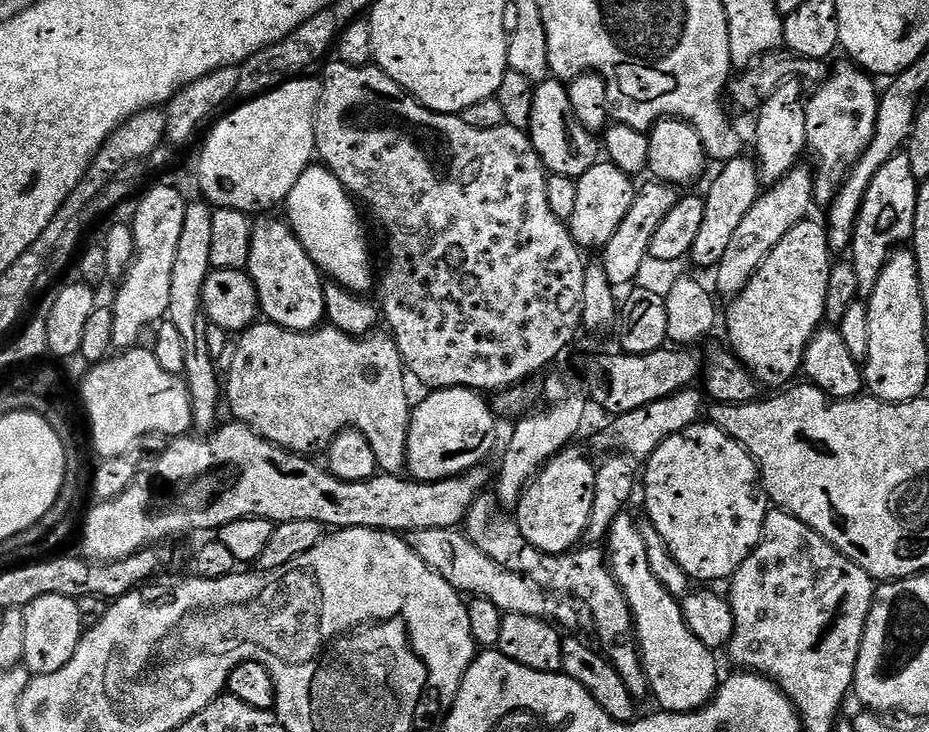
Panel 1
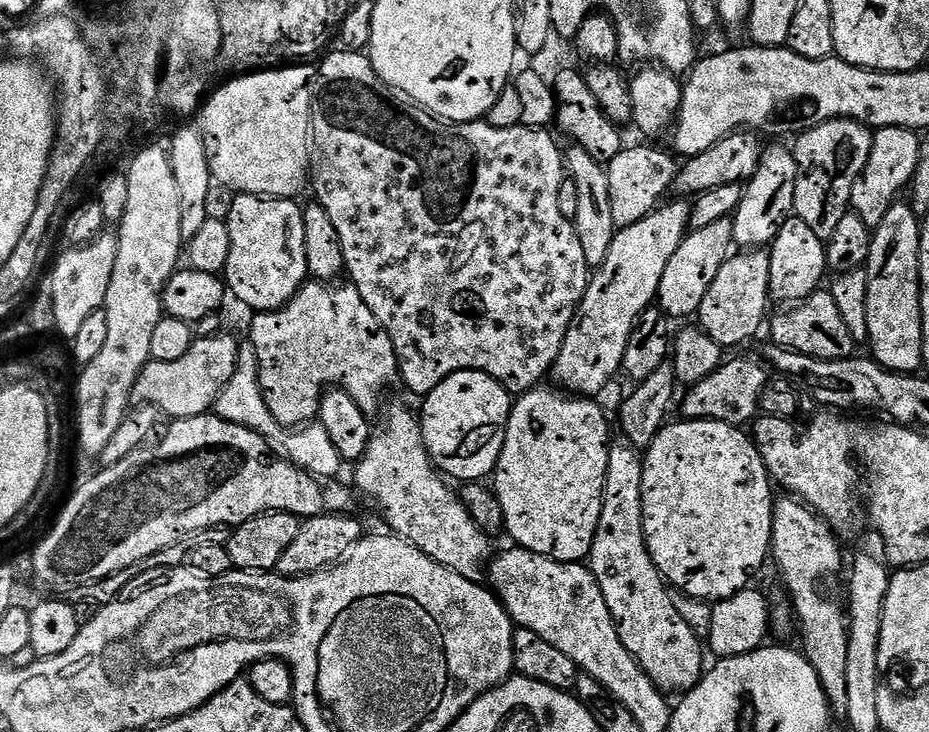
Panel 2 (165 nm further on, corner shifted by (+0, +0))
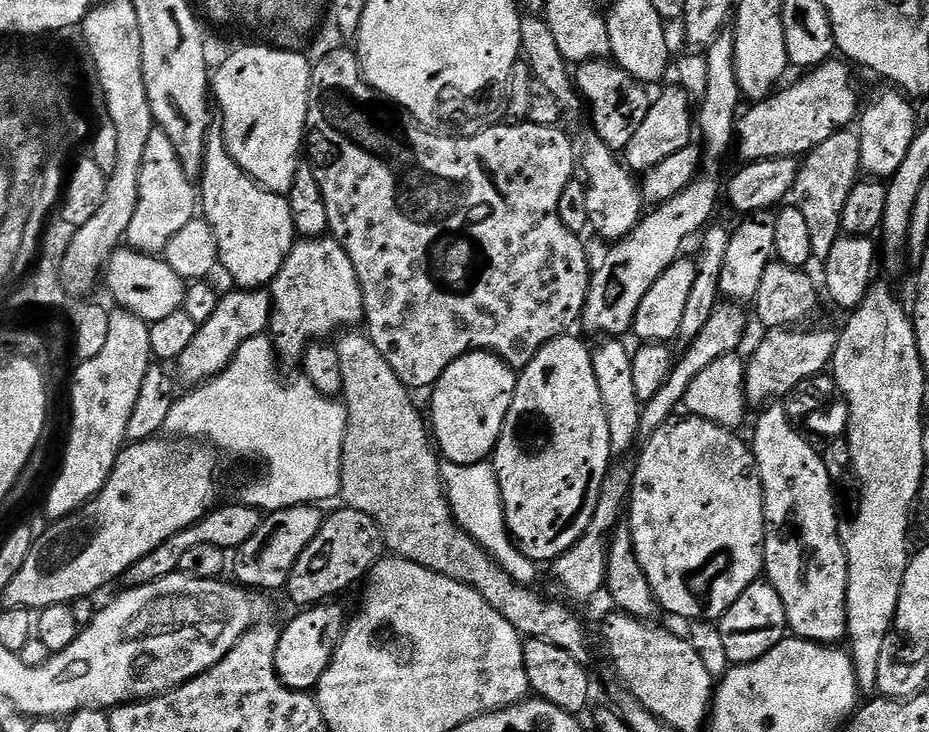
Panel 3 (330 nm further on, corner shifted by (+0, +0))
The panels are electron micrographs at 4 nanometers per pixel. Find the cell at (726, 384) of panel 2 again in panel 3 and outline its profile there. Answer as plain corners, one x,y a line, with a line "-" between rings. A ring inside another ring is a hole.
773,328
765,331
765,336
761,338
760,345
753,350
752,357
747,357
744,393
753,409
760,410
769,402
786,398
794,390
794,386
798,386
798,382
829,371
836,349
837,333
828,328
800,331
804,330

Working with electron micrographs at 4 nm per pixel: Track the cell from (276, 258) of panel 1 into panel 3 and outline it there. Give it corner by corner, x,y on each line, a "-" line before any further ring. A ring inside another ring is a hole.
220,130
209,131
204,143
204,168
198,177
198,196
202,201
202,218
214,230
220,255
219,267
228,271
235,287
240,290
260,290
271,285
272,279
282,270
290,250
298,243
294,218
290,214
287,195
263,188
254,178
250,178
228,156
224,133

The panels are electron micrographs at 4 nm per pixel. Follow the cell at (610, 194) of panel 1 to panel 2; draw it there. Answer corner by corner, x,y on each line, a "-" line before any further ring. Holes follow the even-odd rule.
644,144
638,145
637,148
625,146
613,160
607,161
610,206
614,209
614,222
617,229
629,228
634,226
634,222
642,222
642,218
646,218
661,207
665,199
663,196
673,191
678,160
671,151
668,152
663,152
660,148
647,148

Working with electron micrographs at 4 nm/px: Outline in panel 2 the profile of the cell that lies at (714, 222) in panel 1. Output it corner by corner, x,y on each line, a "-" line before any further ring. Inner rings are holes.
731,219
719,220
714,222
714,226
706,226
703,230
689,231
670,258
670,262
666,262
662,282
656,291
658,307
670,318
695,317
702,306
702,298
706,298
706,290
710,290
718,270
722,270
722,266
733,252
734,226

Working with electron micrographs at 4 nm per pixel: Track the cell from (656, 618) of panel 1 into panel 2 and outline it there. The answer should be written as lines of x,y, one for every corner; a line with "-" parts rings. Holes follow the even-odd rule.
620,438
620,441
613,443
608,450
608,465
606,466
606,482
604,483
604,501
602,502
602,514
598,518
598,530
594,534
594,542
592,543
592,555
590,557
590,567
594,578
598,582
598,586
602,590
602,598
606,598
606,606
610,610
610,614
616,623
618,634
622,638
622,646
626,646
626,650
630,650
630,654
635,656
637,662
648,677
656,683
656,687
665,694
683,694
689,692
693,686
700,681
706,671
706,663
704,664
704,652
706,656
706,648
702,643
701,637
694,634
694,630
690,630
690,626
686,626
686,621
682,619
682,614
678,614
678,610
674,607
672,601
672,592
666,583
664,576
658,570
658,566
654,566
654,558
650,558
650,550
646,546
646,538
644,537
644,519
642,518
642,474
644,473
644,462
642,459
641,449
629,442
626,438

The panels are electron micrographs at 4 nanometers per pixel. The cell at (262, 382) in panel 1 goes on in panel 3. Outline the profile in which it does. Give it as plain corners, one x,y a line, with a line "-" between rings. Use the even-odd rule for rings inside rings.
331,238
301,239
296,243
290,250
282,270
278,270
278,274
272,279
270,295
272,297
272,319
268,321
268,332
281,365
299,365
304,359
304,352
307,351
309,344
327,341
341,330
351,329
359,325
356,323
364,320
362,286
358,282
358,274
354,274
354,262
350,262
346,250
342,250
340,243

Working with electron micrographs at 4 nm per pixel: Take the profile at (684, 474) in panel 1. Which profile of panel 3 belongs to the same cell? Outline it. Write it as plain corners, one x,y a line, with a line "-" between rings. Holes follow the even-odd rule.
687,414
677,415
667,420
654,434
643,441
639,449
640,457
634,460
632,470
632,494
626,505
626,526
632,531
632,541
638,562
646,574
652,587
652,595
656,603
664,612
680,614
693,622
716,622
720,617
738,602
742,590
746,586
757,583
764,571
764,488
760,484
760,474
756,471
756,457
753,456
751,447
742,437
736,436
733,429
723,428
714,422
706,422
697,416

